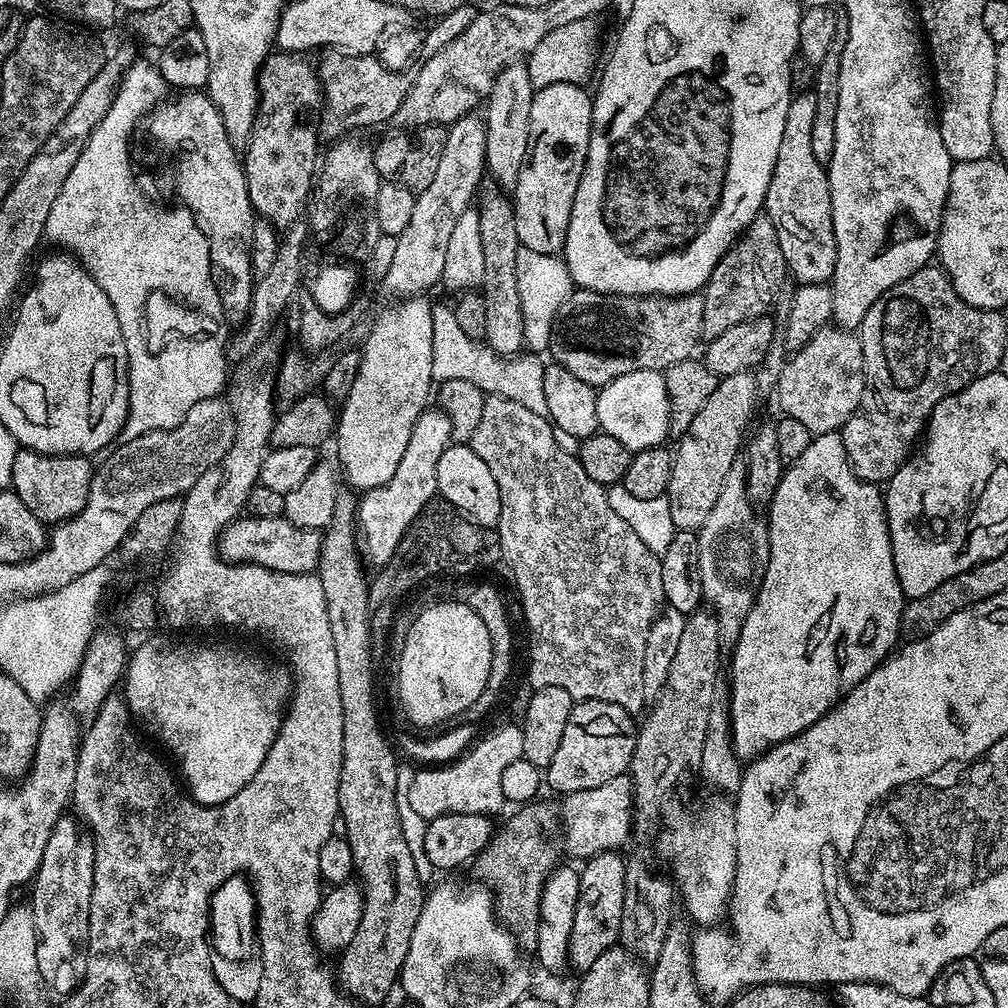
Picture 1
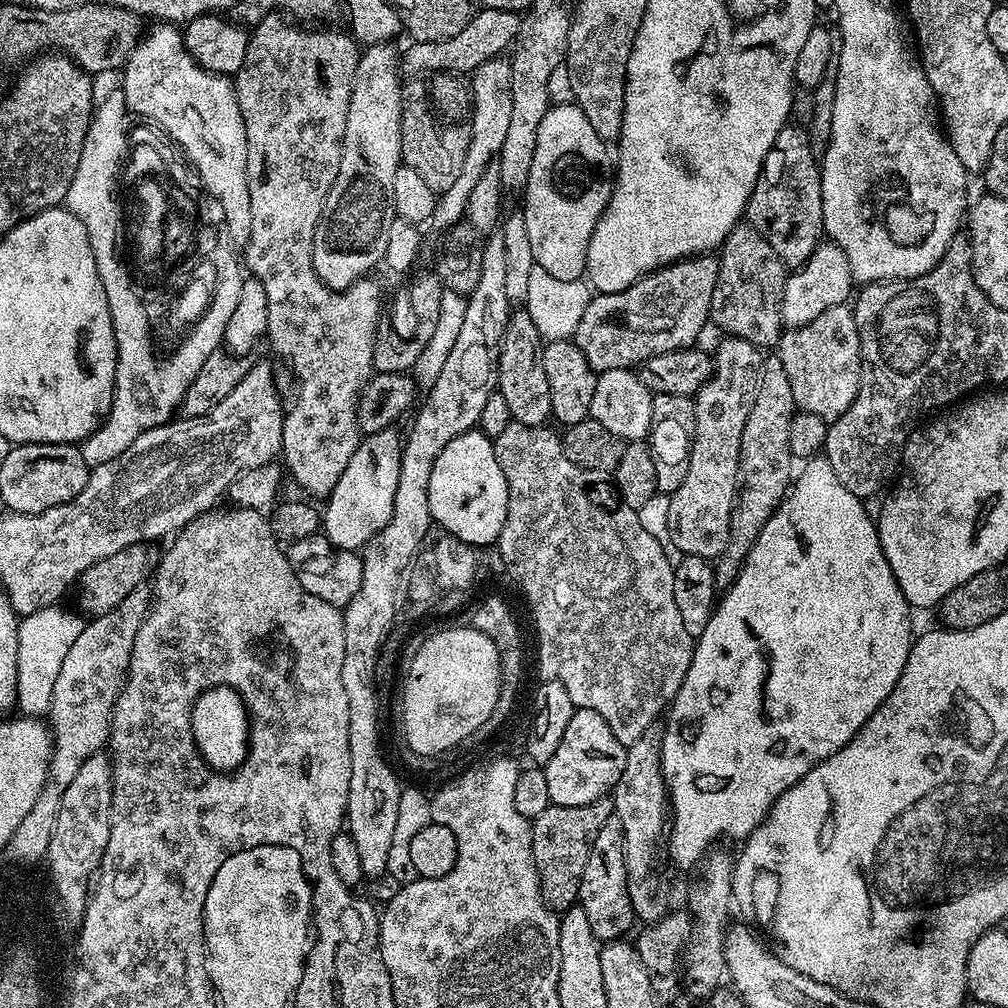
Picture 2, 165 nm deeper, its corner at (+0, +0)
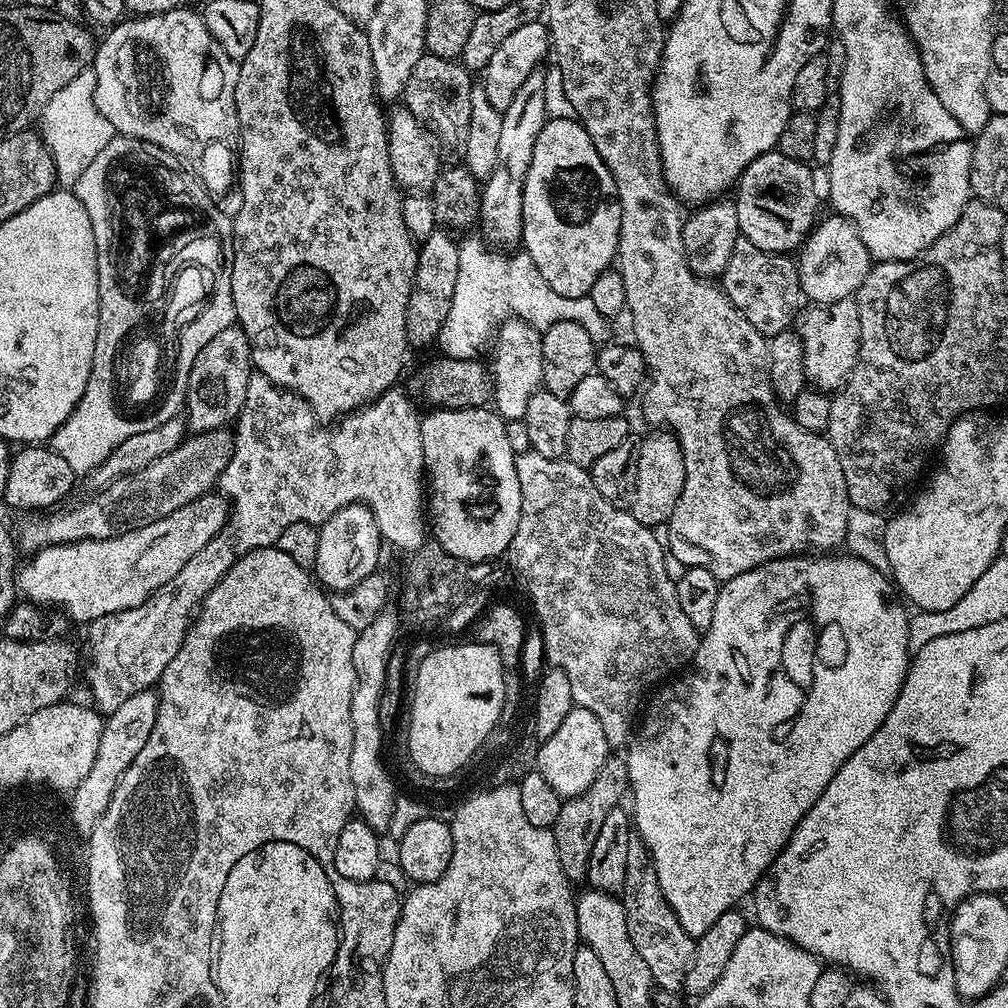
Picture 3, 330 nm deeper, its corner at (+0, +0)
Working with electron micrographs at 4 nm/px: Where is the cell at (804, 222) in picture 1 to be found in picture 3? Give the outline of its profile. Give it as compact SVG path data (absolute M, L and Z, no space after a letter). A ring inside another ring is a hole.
M773 150L762 153L744 168L734 188L743 239L767 252L781 254L795 253L803 245L818 223L816 207L820 204L816 197L816 180L808 167L805 161L786 158L786 154Z

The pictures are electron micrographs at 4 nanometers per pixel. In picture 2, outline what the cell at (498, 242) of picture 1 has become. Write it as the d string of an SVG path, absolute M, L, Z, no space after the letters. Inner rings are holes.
M518 310L509 317L507 329L504 331L503 346L500 347L497 391L504 397L513 421L528 427L547 425L552 414L550 386L542 361L543 340L528 312Z

